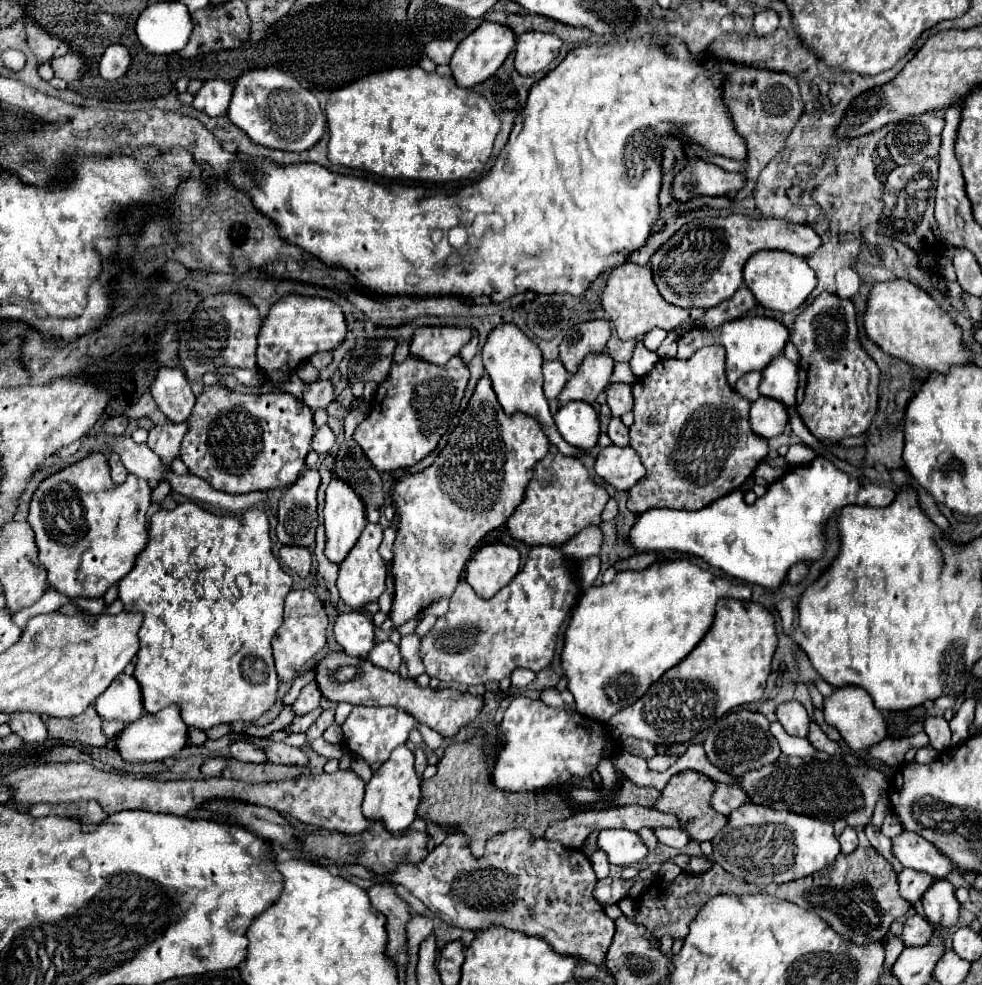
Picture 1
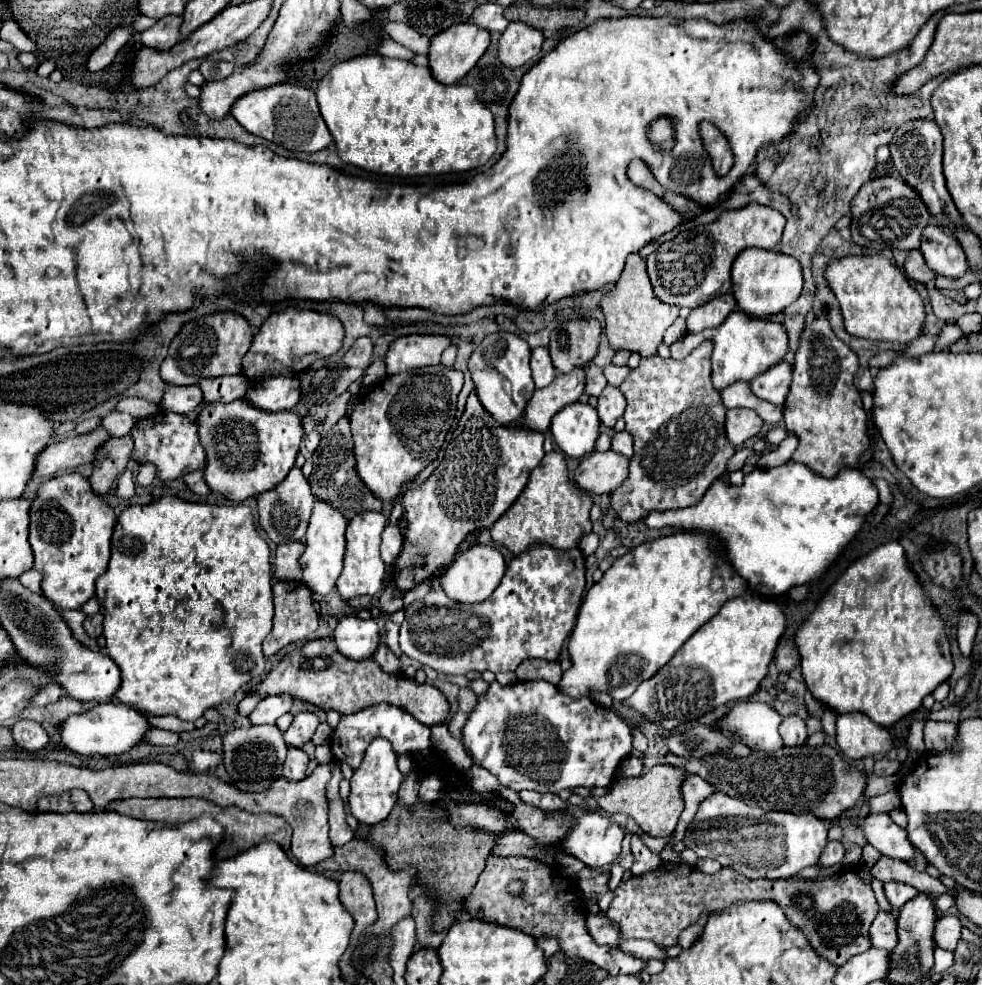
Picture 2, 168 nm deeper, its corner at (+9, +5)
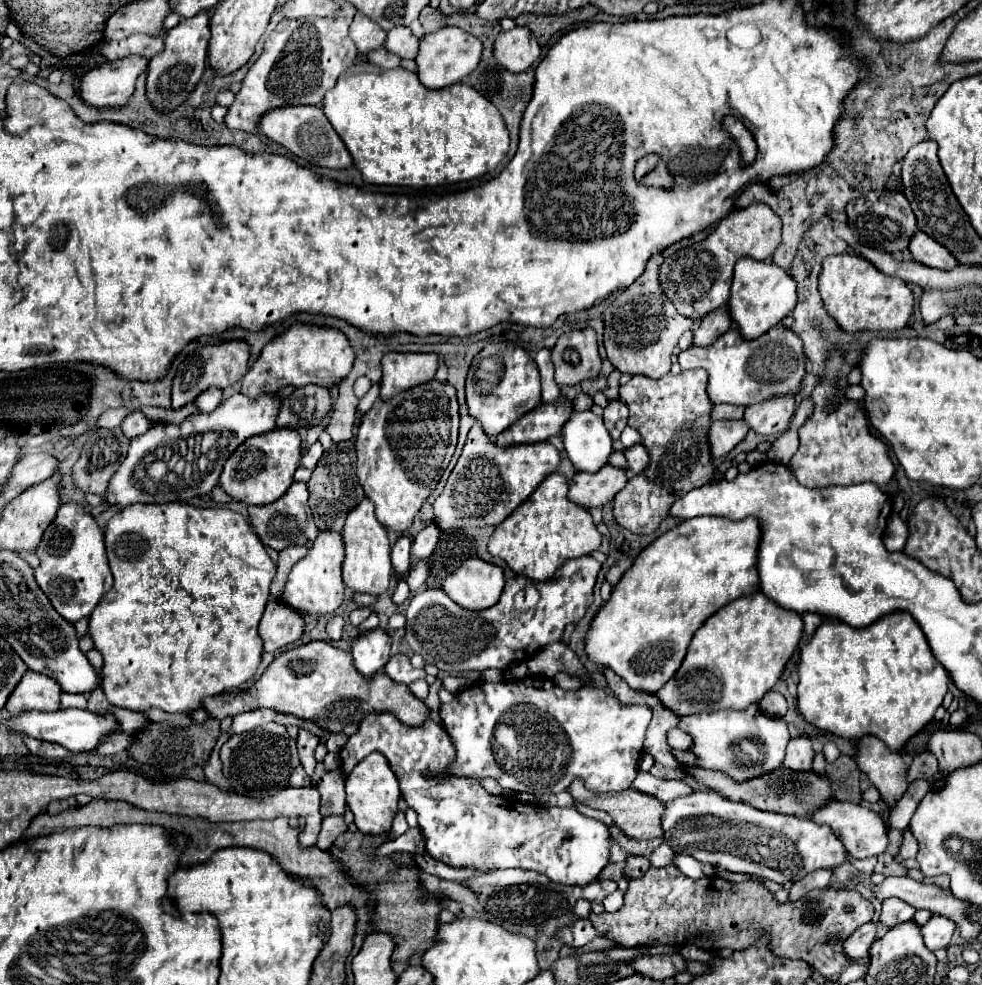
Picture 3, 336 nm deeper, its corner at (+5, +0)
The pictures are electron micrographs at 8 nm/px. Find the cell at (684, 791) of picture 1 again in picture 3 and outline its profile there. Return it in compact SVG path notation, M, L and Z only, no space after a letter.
M579 781L571 783L571 787L569 787L567 791L573 795L575 801L585 803L585 805L589 805L589 807L593 807L593 809L603 809L603 811L607 811L607 813L613 817L615 825L621 827L629 837L633 837L633 839L645 839L645 841L663 839L661 815L663 815L663 811L665 811L665 805L659 803L657 797L647 795L647 793L641 793L641 791L637 791L637 789L625 789L625 791L613 791L613 793L603 793L603 795L599 795L599 793L587 791L587 789L583 787L583 783L579 783Z

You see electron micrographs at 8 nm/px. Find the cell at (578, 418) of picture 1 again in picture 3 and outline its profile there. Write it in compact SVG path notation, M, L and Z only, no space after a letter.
M575 411L571 415L563 425L563 443L575 469L589 473L599 471L613 451L609 431L593 411Z

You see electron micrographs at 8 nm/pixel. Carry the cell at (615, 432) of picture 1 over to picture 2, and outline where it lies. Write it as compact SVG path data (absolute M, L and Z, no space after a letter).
M617 432L613 436L611 450L613 452L619 452L619 454L623 454L627 458L631 458L633 456L633 438L631 438L631 434L629 432Z

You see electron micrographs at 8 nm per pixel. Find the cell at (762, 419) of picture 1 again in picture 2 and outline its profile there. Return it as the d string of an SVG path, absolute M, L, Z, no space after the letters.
M743 408L727 410L725 434L733 446L741 446L745 440L753 438L761 430L761 426L763 420L753 410L743 410Z

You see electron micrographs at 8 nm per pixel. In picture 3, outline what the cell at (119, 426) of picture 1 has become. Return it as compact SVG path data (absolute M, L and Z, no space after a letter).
M129 413L121 423L121 429L123 429L125 437L129 437L129 439L143 435L149 427L151 427L151 421L147 417L143 417L141 413Z

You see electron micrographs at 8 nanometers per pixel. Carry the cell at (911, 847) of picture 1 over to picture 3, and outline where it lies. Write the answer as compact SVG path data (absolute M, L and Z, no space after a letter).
M833 801L827 803L823 809L819 809L813 817L813 821L829 825L833 829L833 833L843 841L845 849L849 855L853 857L869 857L869 855L879 855L885 853L889 847L889 835L887 835L887 823L881 819L879 813L865 809L861 805L853 805L853 803L843 803L843 801Z

